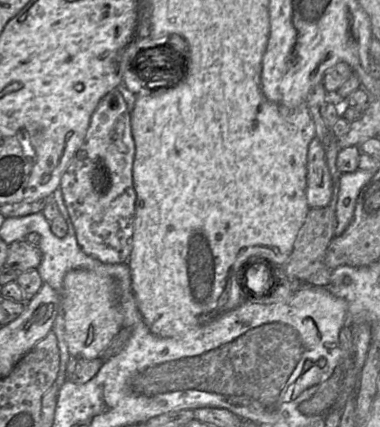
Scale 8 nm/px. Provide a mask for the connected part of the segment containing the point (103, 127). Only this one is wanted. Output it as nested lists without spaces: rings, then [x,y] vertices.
[[[119,90],[108,92],[93,112],[84,141],[60,182],[80,248],[106,264],[127,263],[132,249],[136,193],[130,118],[131,112]]]

